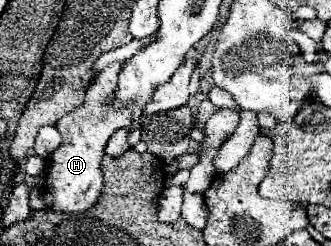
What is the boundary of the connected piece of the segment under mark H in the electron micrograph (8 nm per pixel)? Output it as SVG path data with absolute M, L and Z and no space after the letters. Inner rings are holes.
M124 61L106 65L86 91L84 105L68 113L58 121L58 131L62 133L62 145L48 157L46 191L54 195L52 209L66 213L80 213L90 209L102 191L102 171L100 161L104 157L104 147L114 131L130 129L132 115L128 109L114 107L112 93L118 89L118 73L124 69Z

